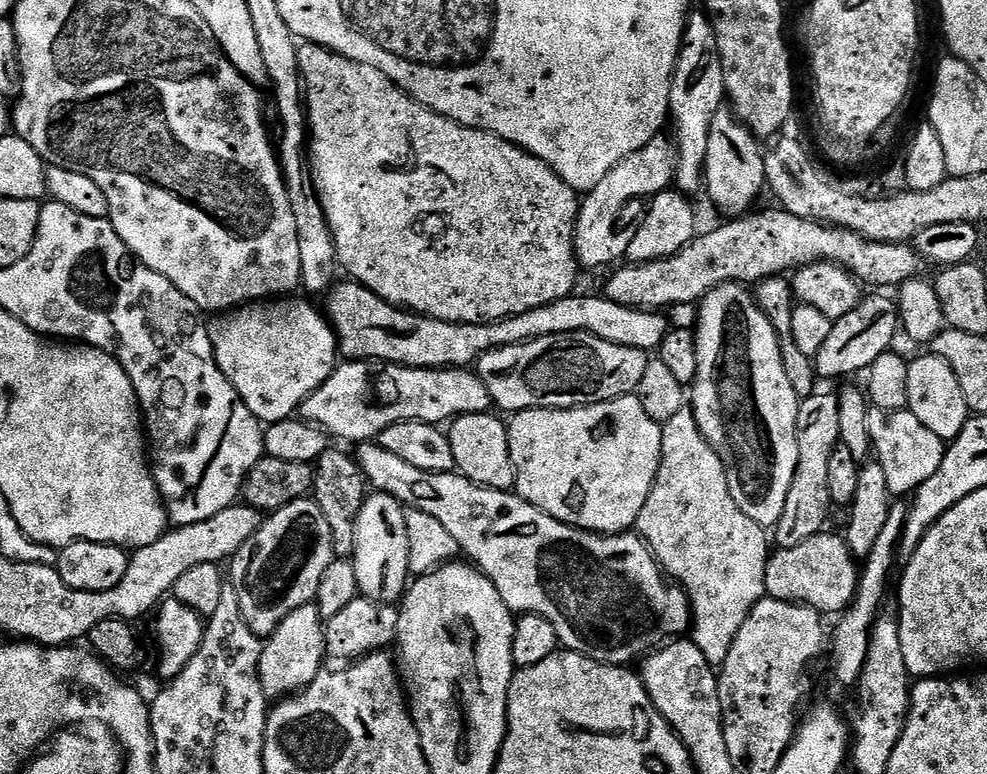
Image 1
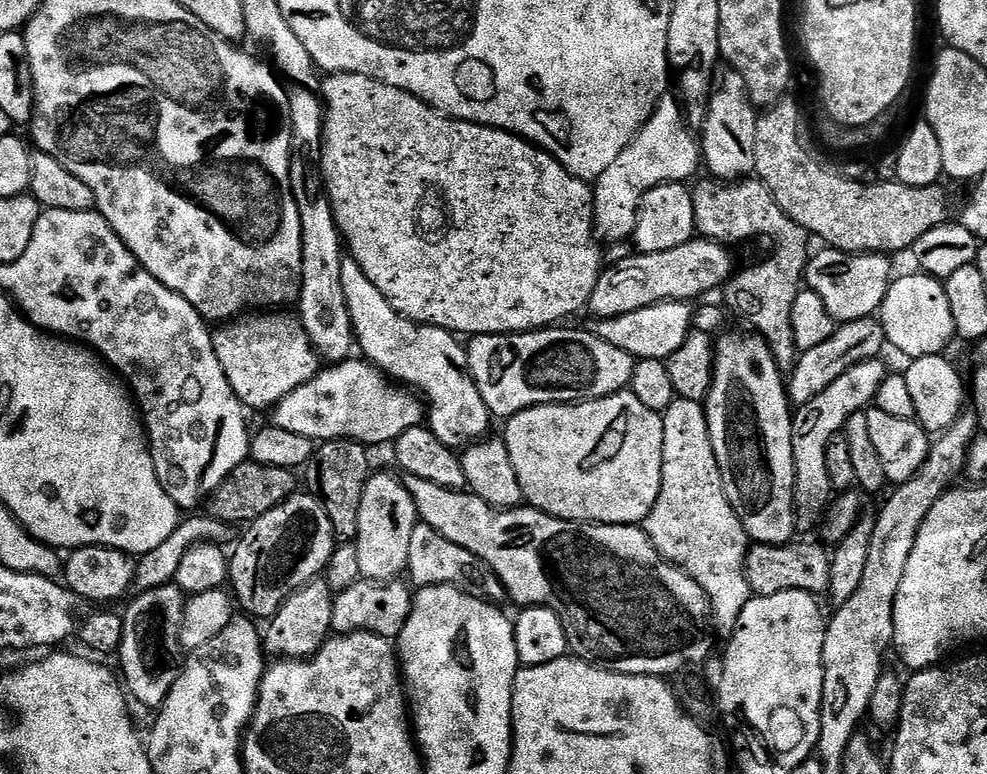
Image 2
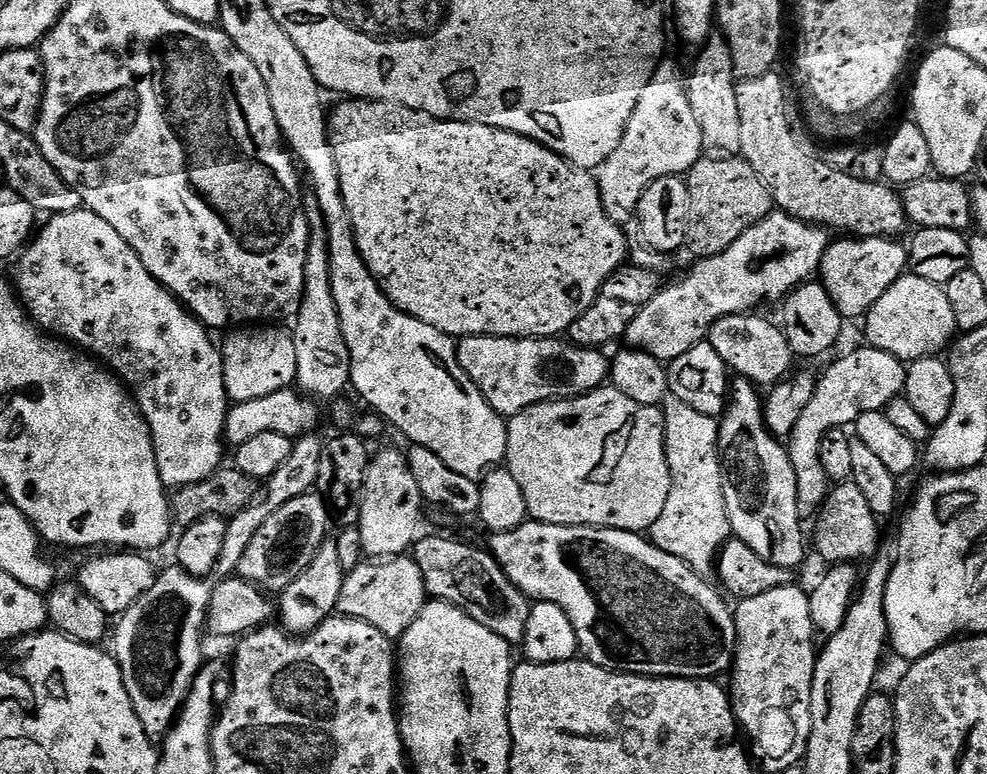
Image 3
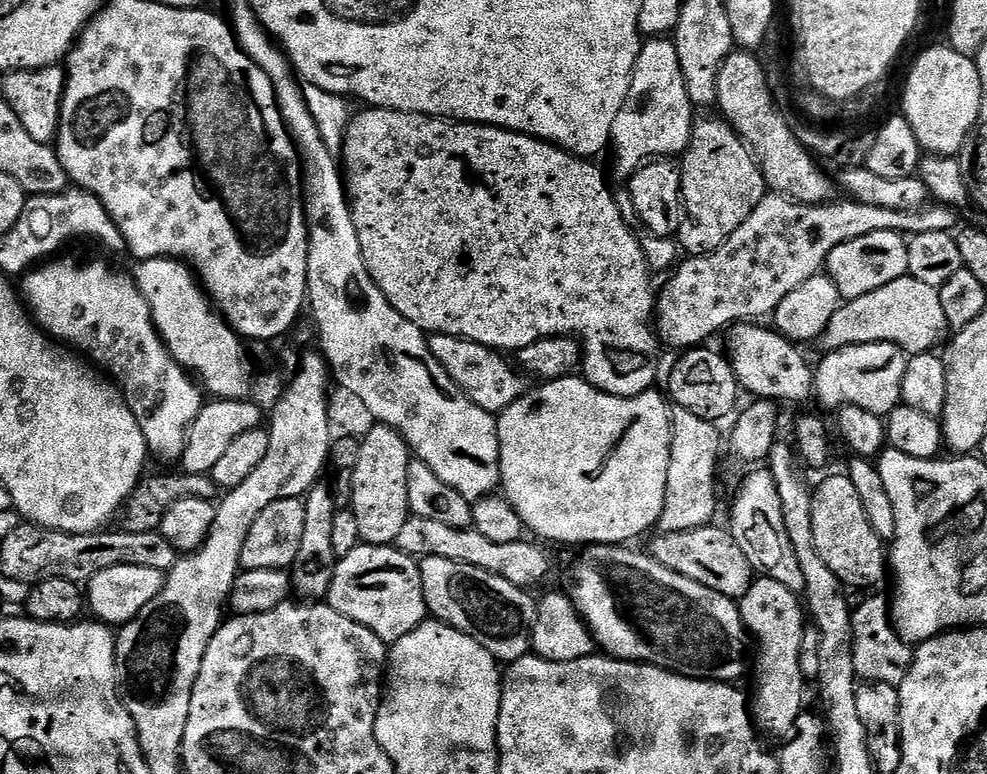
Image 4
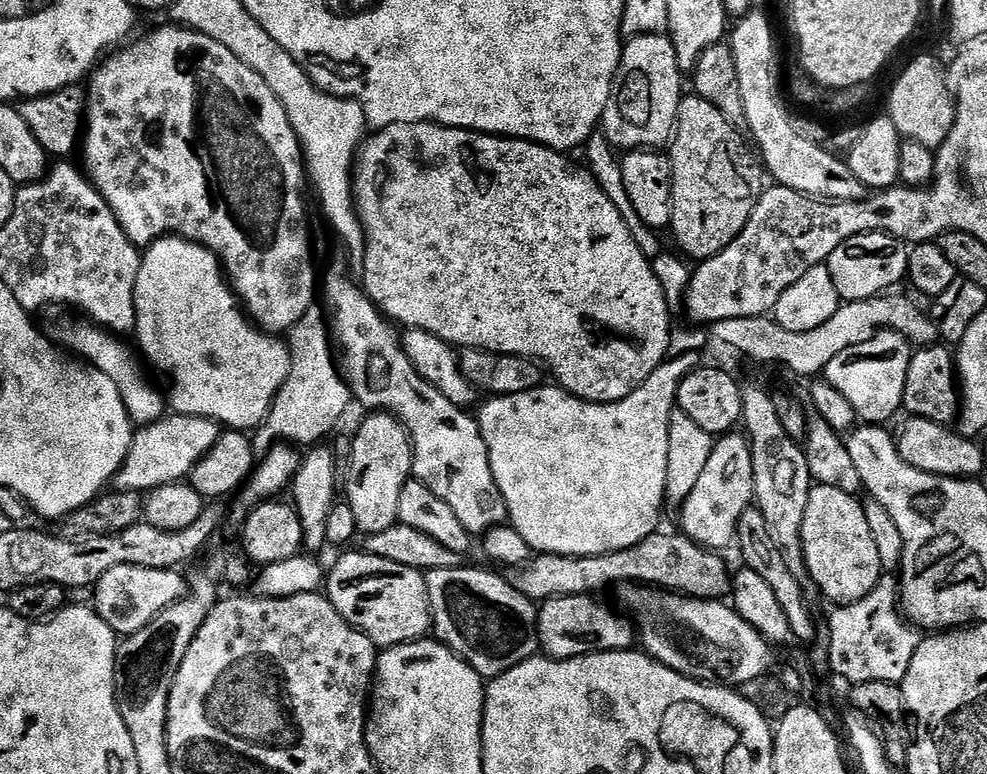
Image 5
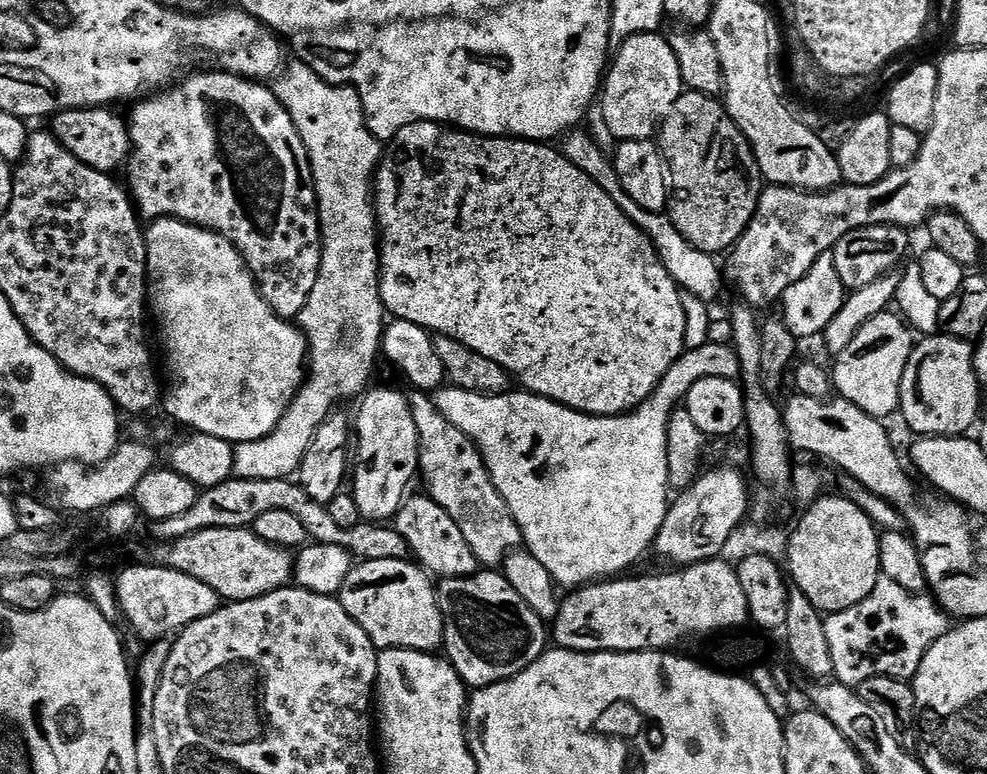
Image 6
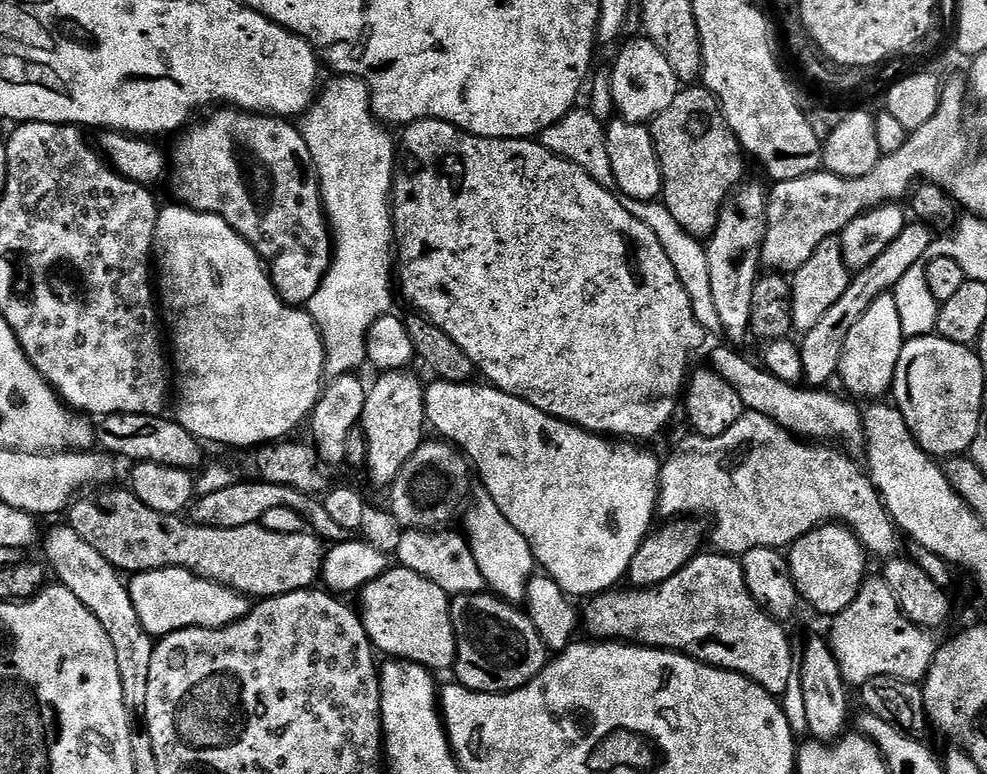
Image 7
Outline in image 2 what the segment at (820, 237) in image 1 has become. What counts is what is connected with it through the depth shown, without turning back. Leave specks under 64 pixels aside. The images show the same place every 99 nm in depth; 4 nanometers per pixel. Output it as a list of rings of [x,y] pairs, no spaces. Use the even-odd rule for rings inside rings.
[[[694,238],[682,246],[674,246],[674,250],[631,254],[601,271],[594,294],[590,294],[588,299],[587,311],[593,312],[593,317],[605,320],[618,318],[622,314],[634,314],[634,310],[667,300],[699,301],[699,296],[715,288],[716,291],[723,289],[733,275],[732,256],[728,252],[731,251],[725,245],[715,244],[713,240]]]

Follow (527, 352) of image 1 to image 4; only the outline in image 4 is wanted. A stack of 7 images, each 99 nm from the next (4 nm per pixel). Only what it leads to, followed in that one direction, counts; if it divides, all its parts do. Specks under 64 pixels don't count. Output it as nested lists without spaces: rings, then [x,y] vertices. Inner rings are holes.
[[[433,333],[429,337],[428,345],[430,346],[431,353],[438,359],[439,364],[443,366],[448,376],[451,377],[457,386],[482,410],[499,414],[503,412],[505,408],[510,407],[519,396],[523,396],[526,391],[526,385],[524,385],[525,377],[521,375],[509,361],[508,365],[507,362],[503,360],[505,357],[501,355],[499,351],[482,346],[478,342],[470,342],[469,340],[458,339],[456,336],[438,335],[436,333]]]

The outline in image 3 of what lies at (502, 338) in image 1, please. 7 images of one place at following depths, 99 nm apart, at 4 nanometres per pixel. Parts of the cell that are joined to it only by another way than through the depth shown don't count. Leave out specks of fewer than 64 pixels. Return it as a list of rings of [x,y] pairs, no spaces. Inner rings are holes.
[[[773,210],[761,218],[727,250],[717,256],[700,258],[696,265],[685,274],[681,280],[673,284],[665,283],[658,294],[646,306],[638,310],[638,314],[630,322],[630,326],[624,329],[622,336],[629,349],[645,352],[661,362],[667,362],[686,354],[690,346],[698,346],[705,343],[709,330],[719,319],[726,315],[738,315],[751,313],[763,300],[771,296],[783,298],[793,288],[805,283],[809,278],[817,275],[820,260],[830,243],[830,232],[819,224],[807,224],[790,214],[779,210]]]

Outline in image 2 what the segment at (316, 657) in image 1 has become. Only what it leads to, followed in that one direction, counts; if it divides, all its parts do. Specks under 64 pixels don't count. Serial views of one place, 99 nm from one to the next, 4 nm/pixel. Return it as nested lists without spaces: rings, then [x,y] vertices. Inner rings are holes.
[[[317,578],[302,586],[267,621],[262,632],[265,653],[272,658],[307,660],[316,655],[324,641],[329,639],[334,618],[334,593],[327,579]]]

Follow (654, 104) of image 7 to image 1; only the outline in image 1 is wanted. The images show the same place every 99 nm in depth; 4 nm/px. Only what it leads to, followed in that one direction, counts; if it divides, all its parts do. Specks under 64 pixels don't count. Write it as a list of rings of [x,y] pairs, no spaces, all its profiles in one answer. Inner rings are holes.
[[[664,134],[655,136],[653,140],[646,142],[642,150],[618,162],[618,166],[614,166],[614,170],[610,170],[606,178],[602,178],[602,182],[598,182],[598,186],[594,186],[594,190],[587,192],[580,200],[574,247],[581,269],[604,268],[607,264],[615,265],[627,257],[634,228],[631,223],[620,224],[624,211],[635,200],[644,202],[657,196],[659,192],[669,191],[670,185],[676,179],[676,145],[666,137]]]

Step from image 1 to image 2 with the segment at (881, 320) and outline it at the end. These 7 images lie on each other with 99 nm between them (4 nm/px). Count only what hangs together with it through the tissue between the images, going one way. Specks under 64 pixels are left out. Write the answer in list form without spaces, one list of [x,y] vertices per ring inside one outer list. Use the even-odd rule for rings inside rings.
[[[867,316],[849,324],[840,324],[834,335],[826,338],[826,342],[814,346],[814,350],[806,350],[797,355],[796,365],[786,380],[789,401],[796,406],[808,404],[815,396],[822,394],[826,386],[834,386],[834,382],[842,378],[846,370],[867,360],[877,359],[883,348],[886,348],[884,330],[876,316]]]

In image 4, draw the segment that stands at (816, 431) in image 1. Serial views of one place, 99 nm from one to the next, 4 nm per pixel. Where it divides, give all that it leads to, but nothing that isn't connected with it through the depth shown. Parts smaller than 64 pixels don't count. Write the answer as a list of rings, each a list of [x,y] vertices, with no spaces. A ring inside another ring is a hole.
[[[895,344],[848,345],[829,351],[820,365],[816,364],[815,399],[828,408],[839,410],[844,405],[858,406],[870,414],[884,418],[901,403],[902,378],[908,365],[905,352]]]

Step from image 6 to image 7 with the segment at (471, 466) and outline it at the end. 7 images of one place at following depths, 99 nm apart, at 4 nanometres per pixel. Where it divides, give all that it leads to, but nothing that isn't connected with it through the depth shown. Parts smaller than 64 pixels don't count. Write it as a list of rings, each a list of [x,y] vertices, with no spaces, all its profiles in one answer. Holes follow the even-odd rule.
[[[477,492],[477,496],[475,493],[471,497],[470,503],[462,512],[463,535],[474,554],[474,562],[478,562],[478,570],[482,570],[485,585],[509,604],[523,605],[528,595],[528,581],[538,568],[534,554],[530,550],[530,542],[526,542],[526,538],[518,534],[514,526],[510,526],[509,520],[502,514],[502,510],[498,510],[494,498],[490,498],[488,492]]]

